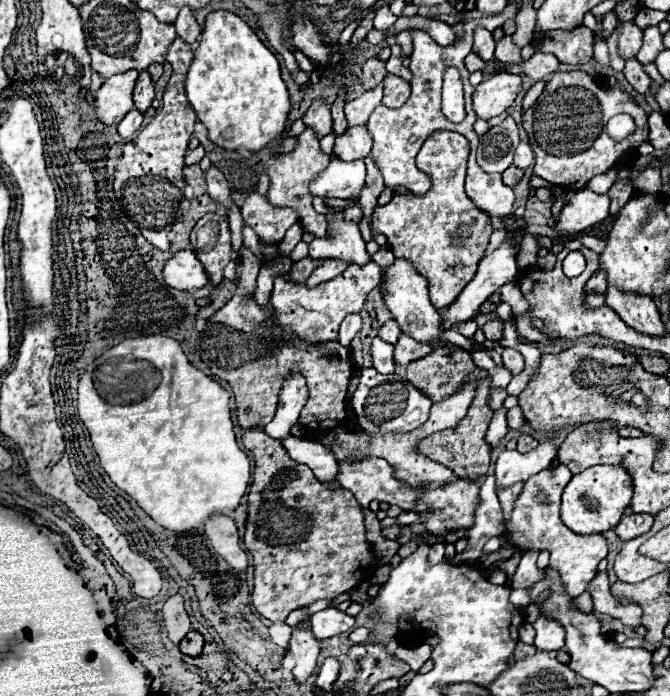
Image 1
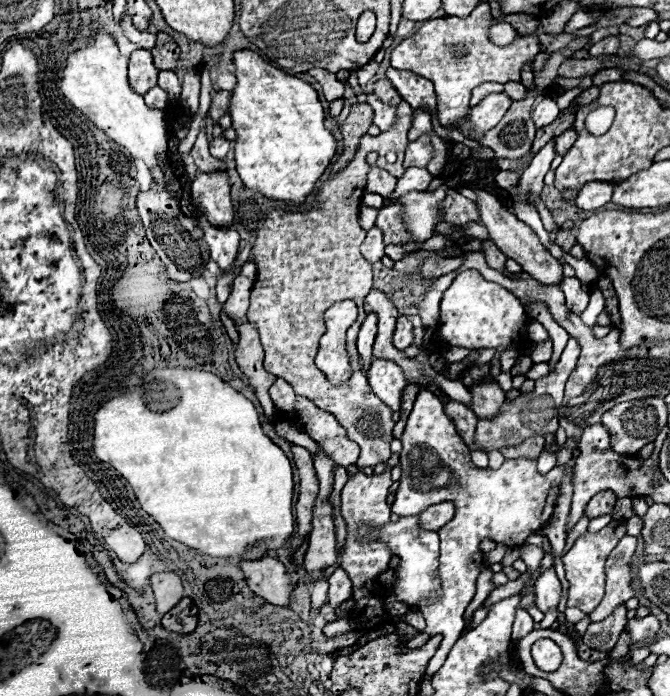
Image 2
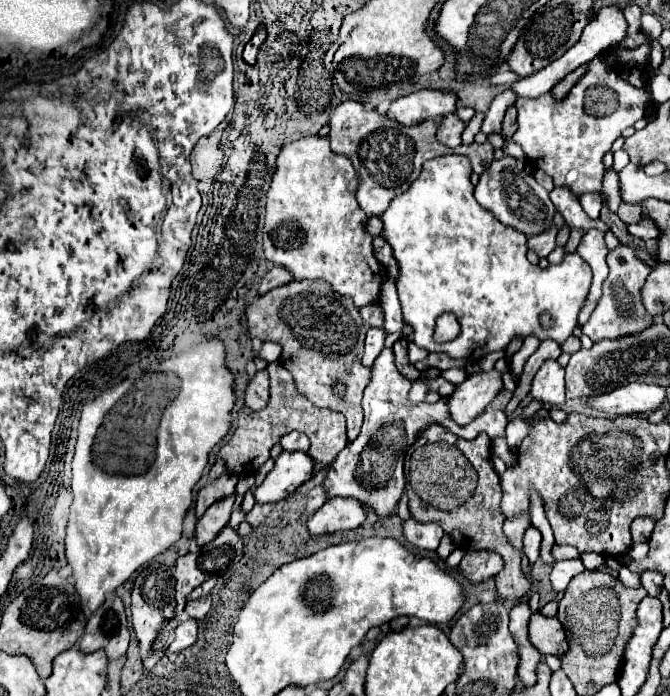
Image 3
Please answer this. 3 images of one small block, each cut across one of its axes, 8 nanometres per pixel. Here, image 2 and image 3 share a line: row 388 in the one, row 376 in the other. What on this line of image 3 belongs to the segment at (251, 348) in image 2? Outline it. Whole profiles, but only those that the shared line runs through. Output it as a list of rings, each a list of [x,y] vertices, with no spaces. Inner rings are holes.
[[[266,370],[256,372],[256,376],[250,380],[248,388],[246,388],[246,406],[252,410],[262,410],[268,404],[268,386],[270,378]]]

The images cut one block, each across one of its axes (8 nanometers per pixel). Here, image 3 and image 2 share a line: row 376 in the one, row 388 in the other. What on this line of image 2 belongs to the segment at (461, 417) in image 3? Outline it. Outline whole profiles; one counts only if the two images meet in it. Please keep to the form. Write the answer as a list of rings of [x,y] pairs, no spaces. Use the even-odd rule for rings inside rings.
[[[480,380],[470,386],[472,410],[478,418],[494,418],[504,402],[504,390],[494,380]]]

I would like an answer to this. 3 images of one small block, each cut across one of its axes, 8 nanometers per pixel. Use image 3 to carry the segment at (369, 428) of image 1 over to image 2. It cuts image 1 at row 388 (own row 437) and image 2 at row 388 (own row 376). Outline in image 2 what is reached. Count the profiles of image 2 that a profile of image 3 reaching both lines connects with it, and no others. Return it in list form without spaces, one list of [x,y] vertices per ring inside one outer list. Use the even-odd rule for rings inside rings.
[[[372,360],[368,368],[368,384],[372,392],[394,412],[402,408],[402,392],[408,386],[402,368],[390,360]]]

